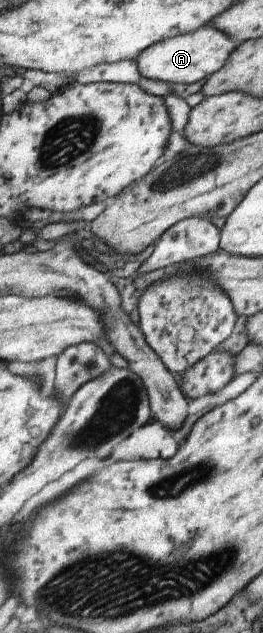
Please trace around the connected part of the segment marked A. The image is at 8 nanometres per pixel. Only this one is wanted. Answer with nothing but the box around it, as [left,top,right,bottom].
[135,25,236,85]

